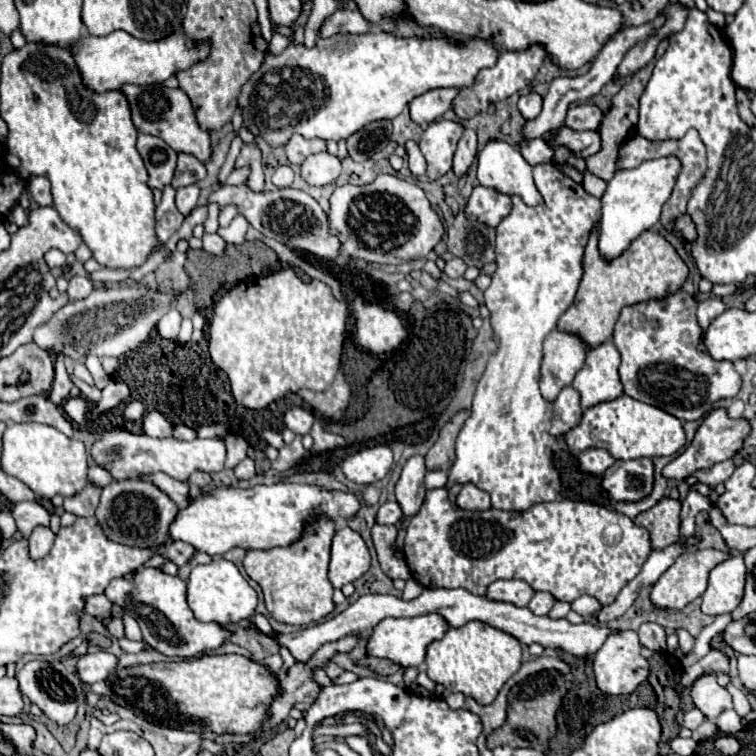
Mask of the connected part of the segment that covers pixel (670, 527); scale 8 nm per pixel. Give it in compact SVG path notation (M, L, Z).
M664 497L652 509L636 515L636 525L650 531L652 549L664 549L680 539L680 501Z

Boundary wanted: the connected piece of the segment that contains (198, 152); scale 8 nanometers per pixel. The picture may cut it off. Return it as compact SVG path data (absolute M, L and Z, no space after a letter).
M124 85L122 91L128 97L132 109L132 121L140 133L148 133L164 139L176 153L194 155L200 163L208 163L212 159L210 133L204 131L202 125L198 123L196 111L182 89L168 89L164 85L150 85L150 87Z

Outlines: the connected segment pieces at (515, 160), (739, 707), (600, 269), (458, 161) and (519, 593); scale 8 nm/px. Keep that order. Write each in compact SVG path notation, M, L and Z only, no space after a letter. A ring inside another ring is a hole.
M498 139L488 141L478 153L478 181L480 185L500 189L506 195L516 193L530 207L542 203L532 179L532 167L516 145Z
M731 683L728 684L728 691L730 691L732 701L734 701L734 711L736 711L740 717L744 717L744 715L750 711L750 703L748 703L746 695L744 695L740 689L736 689Z
M594 225L592 235L590 235L588 245L586 245L586 251L584 251L584 277L580 281L580 289L576 293L574 303L560 317L558 327L562 331L566 331L566 333L580 335L584 339L584 343L588 343L590 347L600 345L600 343L604 343L604 341L608 341L612 337L616 317L618 317L618 313L620 313L622 307L634 305L634 303L640 303L640 301L648 301L652 297L666 297L668 293L676 293L676 289L680 289L686 279L688 279L688 265L682 261L682 257L678 255L678 251L666 241L666 237L662 237L658 231L648 229L648 231L640 233L632 241L632 247L628 247L622 255L606 261L598 253L598 225Z
M466 129L464 135L462 135L462 139L458 141L458 149L454 153L454 167L452 167L454 175L456 177L466 175L468 167L474 161L474 157L476 157L476 133L470 131L470 129Z
M498 579L490 583L486 589L488 599L512 603L516 607L526 607L532 595L534 595L534 589L526 581L520 581L520 579Z

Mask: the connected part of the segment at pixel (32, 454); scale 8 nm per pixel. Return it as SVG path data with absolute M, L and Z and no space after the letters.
M14 423L4 431L2 471L24 481L38 497L52 499L56 493L68 497L84 489L88 473L88 451L84 443L74 441L58 429L42 423Z

